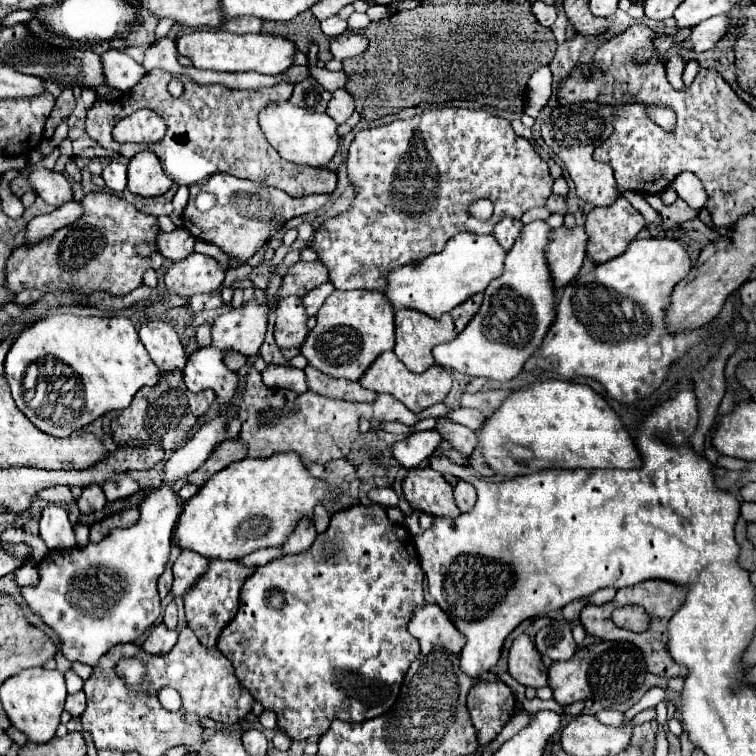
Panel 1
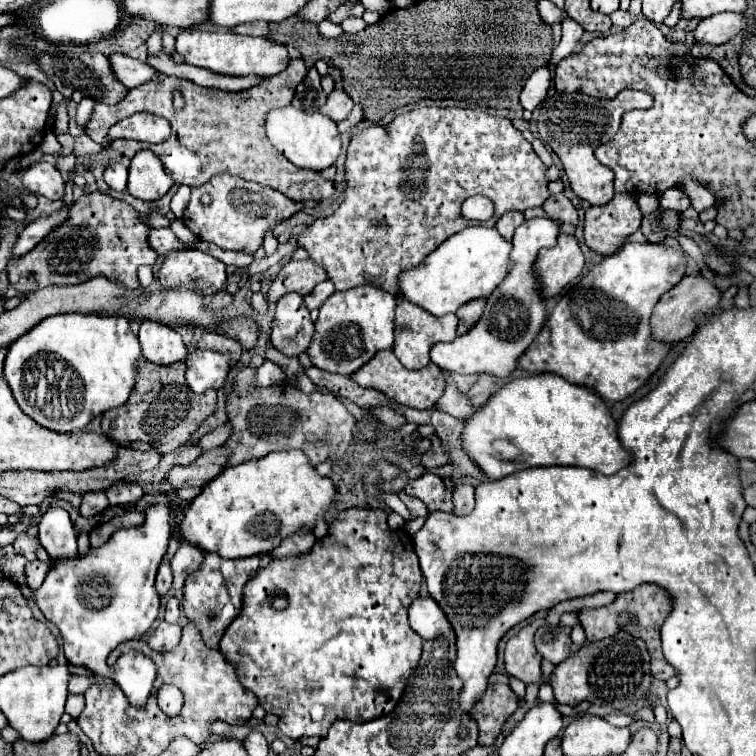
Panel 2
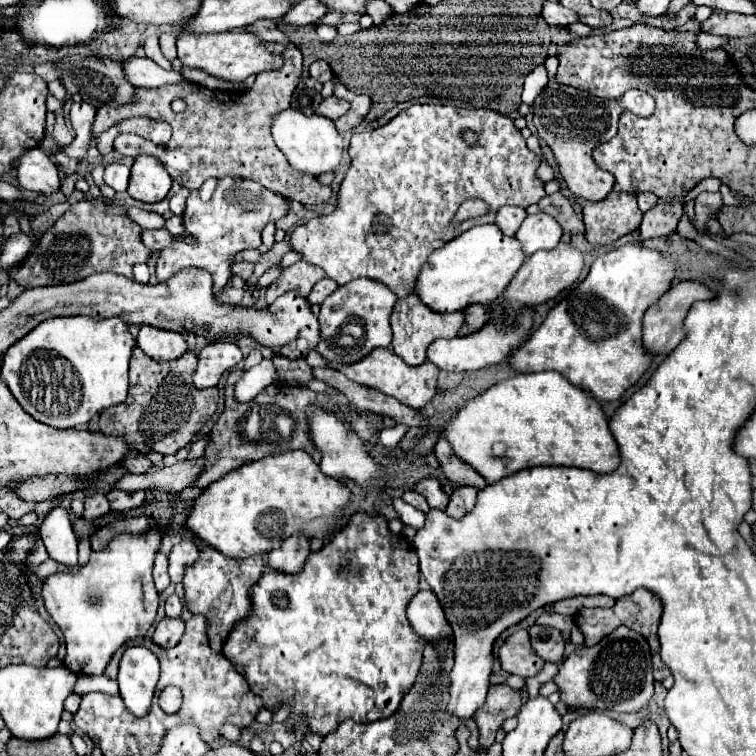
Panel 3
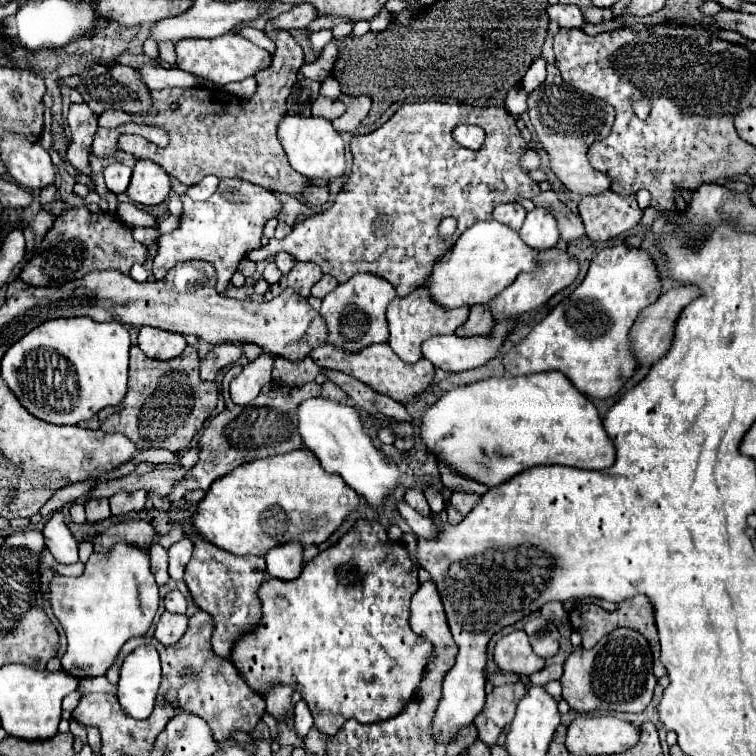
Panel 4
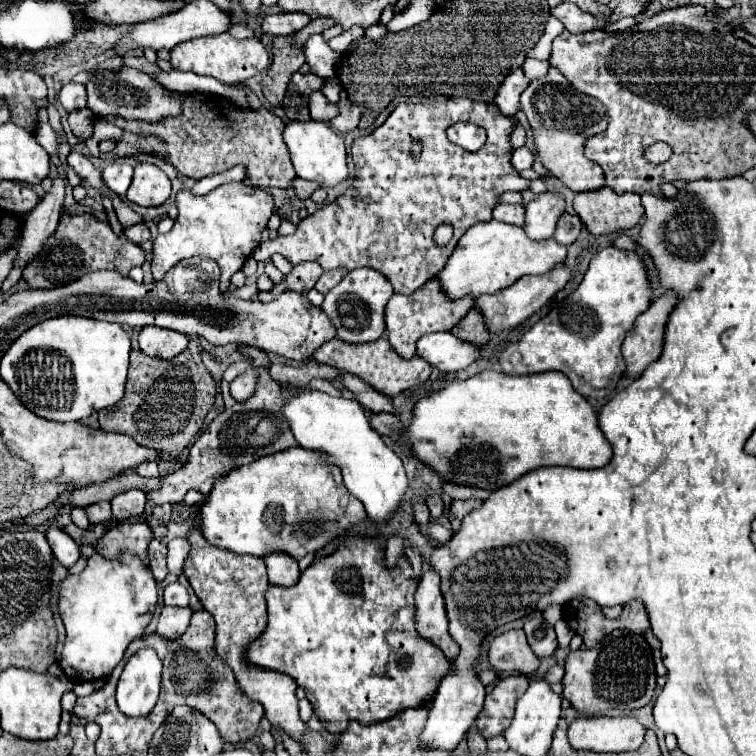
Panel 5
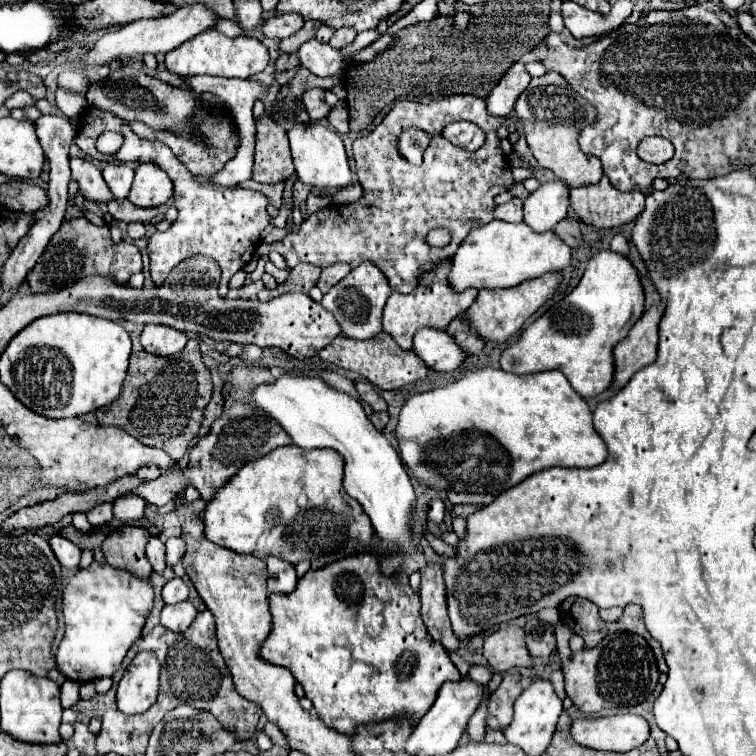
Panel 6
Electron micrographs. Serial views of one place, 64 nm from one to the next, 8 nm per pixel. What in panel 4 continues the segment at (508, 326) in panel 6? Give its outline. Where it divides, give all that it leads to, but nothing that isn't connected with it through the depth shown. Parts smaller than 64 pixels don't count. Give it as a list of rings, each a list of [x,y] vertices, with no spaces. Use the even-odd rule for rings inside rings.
[[[550,248],[538,256],[536,272],[522,272],[508,288],[504,288],[496,298],[492,298],[492,302],[488,306],[496,320],[530,312],[534,308],[540,308],[544,302],[548,302],[556,292],[570,286],[576,280],[578,272],[580,272],[580,268],[578,268],[578,260],[574,256],[570,256],[568,252],[562,252],[558,248]]]

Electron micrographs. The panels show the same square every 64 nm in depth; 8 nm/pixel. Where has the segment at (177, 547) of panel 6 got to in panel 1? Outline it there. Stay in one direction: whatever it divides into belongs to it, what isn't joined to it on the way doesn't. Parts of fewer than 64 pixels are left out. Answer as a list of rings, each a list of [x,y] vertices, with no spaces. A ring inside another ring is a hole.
[[[182,550],[182,554],[178,556],[178,560],[172,566],[174,572],[174,584],[172,584],[172,594],[174,598],[184,596],[190,586],[206,572],[208,568],[208,560],[196,552],[190,550]]]

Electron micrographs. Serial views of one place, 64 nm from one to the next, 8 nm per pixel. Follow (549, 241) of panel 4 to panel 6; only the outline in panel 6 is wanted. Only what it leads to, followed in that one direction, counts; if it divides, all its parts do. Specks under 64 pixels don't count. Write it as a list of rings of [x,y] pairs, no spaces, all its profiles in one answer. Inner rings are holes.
[[[544,182],[524,202],[524,222],[534,232],[548,232],[568,212],[568,186],[564,182]]]

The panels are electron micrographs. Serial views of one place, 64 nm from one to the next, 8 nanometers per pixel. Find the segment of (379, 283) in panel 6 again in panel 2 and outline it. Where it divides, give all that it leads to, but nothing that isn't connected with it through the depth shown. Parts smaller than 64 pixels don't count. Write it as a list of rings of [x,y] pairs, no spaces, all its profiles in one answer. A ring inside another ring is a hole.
[[[369,284],[334,292],[326,300],[326,308],[320,308],[320,316],[314,324],[316,332],[306,352],[312,364],[332,374],[352,376],[352,372],[362,368],[376,352],[392,348],[394,304],[396,298],[392,294]]]

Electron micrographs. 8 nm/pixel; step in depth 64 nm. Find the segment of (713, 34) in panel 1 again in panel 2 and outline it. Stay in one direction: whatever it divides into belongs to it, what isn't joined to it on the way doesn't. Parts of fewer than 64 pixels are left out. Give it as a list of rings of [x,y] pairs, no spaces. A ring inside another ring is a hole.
[[[720,12],[710,18],[700,20],[698,28],[694,30],[694,38],[700,44],[724,44],[732,36],[746,32],[746,18],[736,12]]]

